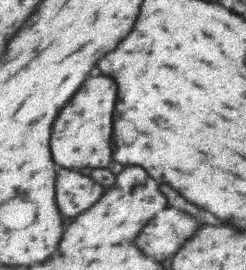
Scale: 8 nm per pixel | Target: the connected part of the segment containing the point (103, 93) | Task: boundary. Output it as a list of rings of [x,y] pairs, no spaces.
[[[90,77],[84,81],[84,85],[78,89],[78,93],[72,97],[70,103],[60,111],[58,119],[52,125],[52,137],[50,137],[50,149],[52,157],[58,165],[66,165],[72,169],[82,167],[108,167],[112,161],[112,113],[116,105],[116,85],[110,77]]]

